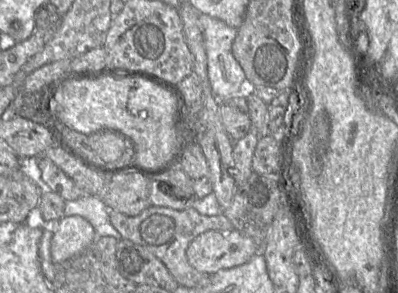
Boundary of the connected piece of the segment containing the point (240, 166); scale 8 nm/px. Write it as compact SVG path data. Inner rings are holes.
M251 126L242 139L233 141L232 166L229 173L236 185L243 185L253 173L252 158L258 142L257 129Z

